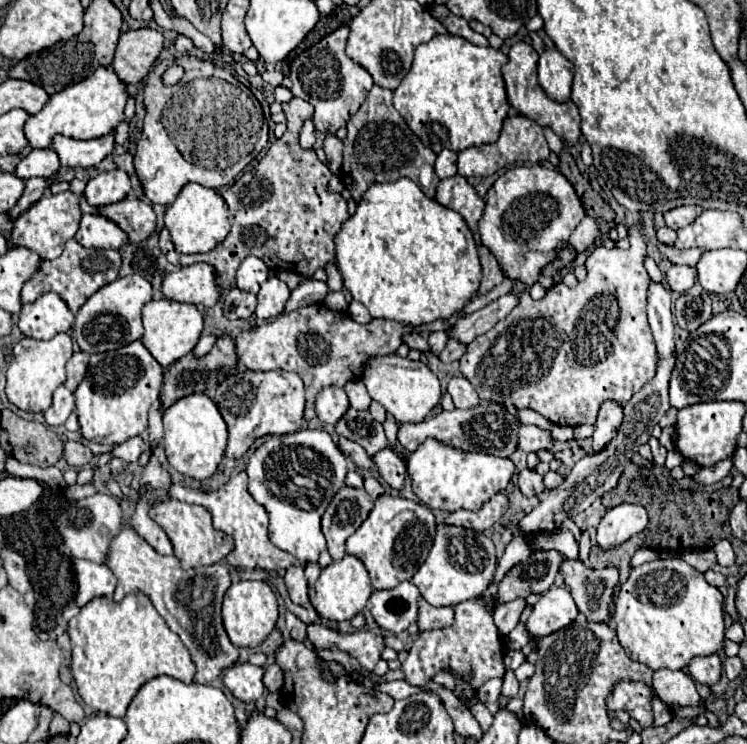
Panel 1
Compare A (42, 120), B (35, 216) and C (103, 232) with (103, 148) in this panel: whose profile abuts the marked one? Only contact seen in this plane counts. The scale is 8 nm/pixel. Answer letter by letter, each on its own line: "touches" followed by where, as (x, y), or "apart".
A: touches (78, 139)
B: apart
C: apart

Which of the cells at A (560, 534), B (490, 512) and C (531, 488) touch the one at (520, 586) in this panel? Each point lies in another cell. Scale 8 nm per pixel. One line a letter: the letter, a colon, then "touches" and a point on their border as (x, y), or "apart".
A: touches (550, 550)
B: apart
C: apart

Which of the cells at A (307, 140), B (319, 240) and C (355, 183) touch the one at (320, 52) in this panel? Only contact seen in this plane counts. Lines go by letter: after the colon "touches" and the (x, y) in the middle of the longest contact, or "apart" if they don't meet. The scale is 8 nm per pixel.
A: touches (315, 127)
B: touches (308, 103)
C: touches (360, 105)

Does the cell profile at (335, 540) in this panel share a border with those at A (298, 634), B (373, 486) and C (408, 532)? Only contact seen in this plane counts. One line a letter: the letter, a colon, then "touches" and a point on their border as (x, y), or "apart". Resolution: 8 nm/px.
A: apart
B: touches (368, 493)
C: touches (358, 526)

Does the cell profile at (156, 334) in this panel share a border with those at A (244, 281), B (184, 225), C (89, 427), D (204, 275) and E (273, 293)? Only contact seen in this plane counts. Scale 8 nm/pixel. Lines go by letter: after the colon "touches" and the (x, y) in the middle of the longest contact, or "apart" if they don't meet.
A: apart
B: apart
C: touches (151, 355)
D: touches (181, 301)
E: apart

